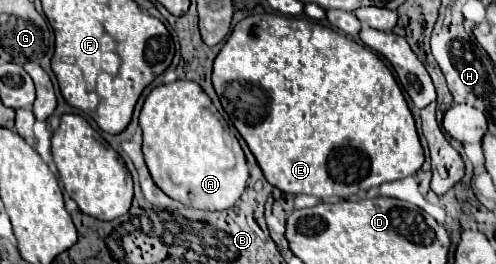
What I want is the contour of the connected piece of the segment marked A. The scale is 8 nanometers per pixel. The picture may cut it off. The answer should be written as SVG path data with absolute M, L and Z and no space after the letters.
M176 80L172 84L156 86L144 100L140 112L142 128L142 152L146 154L146 166L154 184L170 198L182 202L184 206L198 210L226 210L236 204L248 182L248 166L244 152L229 130L226 121L217 111L206 92L190 80Z

